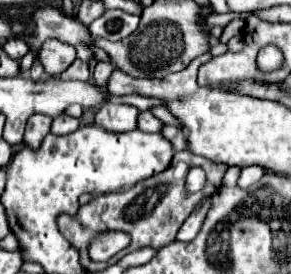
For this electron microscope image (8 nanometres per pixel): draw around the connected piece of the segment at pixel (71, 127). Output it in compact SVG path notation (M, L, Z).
M61 114L61 116L57 116L57 118L53 120L51 132L63 136L63 134L71 134L71 132L75 132L77 128L79 128L79 120L77 120L77 118L67 116L67 114Z

